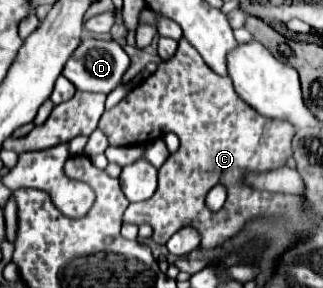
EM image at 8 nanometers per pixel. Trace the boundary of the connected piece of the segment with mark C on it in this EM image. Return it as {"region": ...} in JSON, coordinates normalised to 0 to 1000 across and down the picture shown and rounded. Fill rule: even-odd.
{"region":[[[570,135],[551,142],[551,177],[533,205],[502,212],[452,281],[440,281],[427,302],[415,302],[365,365],[322,385],[310,413],[310,455],[334,476],[341,503],[384,510],[390,497],[427,497],[427,483],[489,483],[514,462],[545,462],[557,476],[557,514],[489,590],[489,646],[483,670],[433,705],[402,705],[384,767],[390,774],[458,774],[477,795],[471,830],[495,851],[508,851],[545,802],[588,781],[607,788],[625,816],[625,858],[669,858],[681,837],[731,816],[743,788],[762,774],[762,760],[824,740],[824,747],[892,747],[910,760],[923,788],[947,788],[947,774],[929,753],[929,691],[916,677],[879,677],[879,670],[830,670],[830,663],[793,663],[780,649],[749,642],[749,601],[755,594],[830,594],[873,580],[885,545],[904,545],[904,476],[910,441],[898,427],[879,427],[867,413],[830,413],[786,385],[768,358],[755,358],[706,267],[681,267],[650,247],[650,233],[632,219],[619,184],[607,184]],[[663,642],[700,642],[706,649],[706,698],[675,733],[656,740],[632,712],[638,670]]]}

